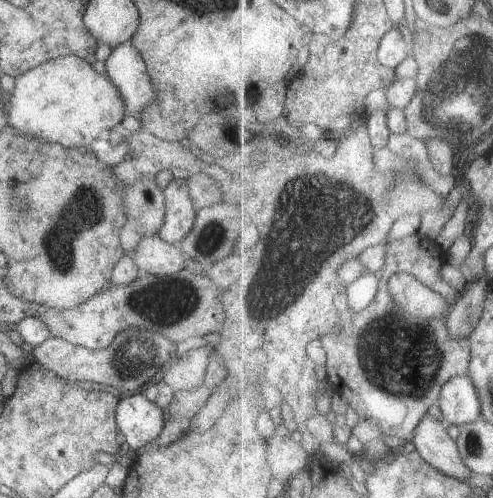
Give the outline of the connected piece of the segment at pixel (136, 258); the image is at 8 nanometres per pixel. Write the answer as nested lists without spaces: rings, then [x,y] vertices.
[[[159,235],[143,239],[135,249],[132,258],[140,272],[159,277],[188,269],[189,263],[179,244],[168,244]]]

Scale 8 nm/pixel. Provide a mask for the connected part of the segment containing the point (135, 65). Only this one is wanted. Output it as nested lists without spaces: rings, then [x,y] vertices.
[[[130,41],[111,49],[105,60],[105,75],[125,100],[126,109],[141,112],[155,99],[155,90],[141,54]]]

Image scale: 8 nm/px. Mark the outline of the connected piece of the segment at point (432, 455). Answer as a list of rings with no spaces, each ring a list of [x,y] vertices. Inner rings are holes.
[[[428,413],[412,441],[416,450],[438,470],[470,482],[473,470],[461,456],[459,441],[450,436],[448,425]]]

